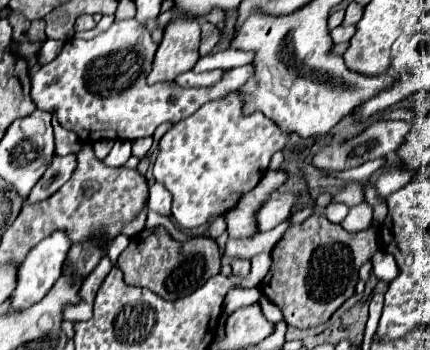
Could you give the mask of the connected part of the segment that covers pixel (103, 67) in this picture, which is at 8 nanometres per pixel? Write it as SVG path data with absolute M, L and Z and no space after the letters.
M136 18L116 20L106 32L94 36L92 40L74 40L74 38L66 40L64 48L52 62L42 66L38 72L30 74L32 102L40 110L56 114L60 126L70 132L76 132L80 140L84 138L82 142L98 142L104 138L136 140L136 138L152 136L154 130L162 122L176 124L176 122L188 118L190 114L194 114L206 102L222 100L226 94L230 94L230 90L240 88L248 80L248 74L252 74L252 66L240 66L240 68L228 70L222 76L222 80L212 84L210 88L182 88L176 82L156 82L150 86L146 82L146 76L152 70L152 56L154 56L156 48L158 48L158 44L152 42L150 32Z

